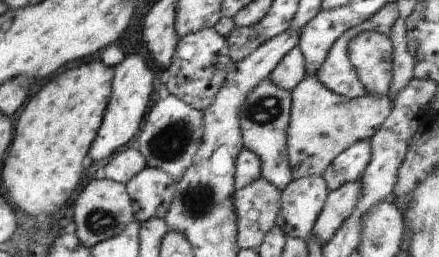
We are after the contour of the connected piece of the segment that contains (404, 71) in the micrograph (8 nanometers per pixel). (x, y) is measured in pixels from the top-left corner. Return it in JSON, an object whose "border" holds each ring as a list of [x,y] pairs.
{"border":[[[399,18],[389,34],[393,45],[392,74],[387,97],[393,99],[414,78],[414,61],[407,49],[406,21]]]}

